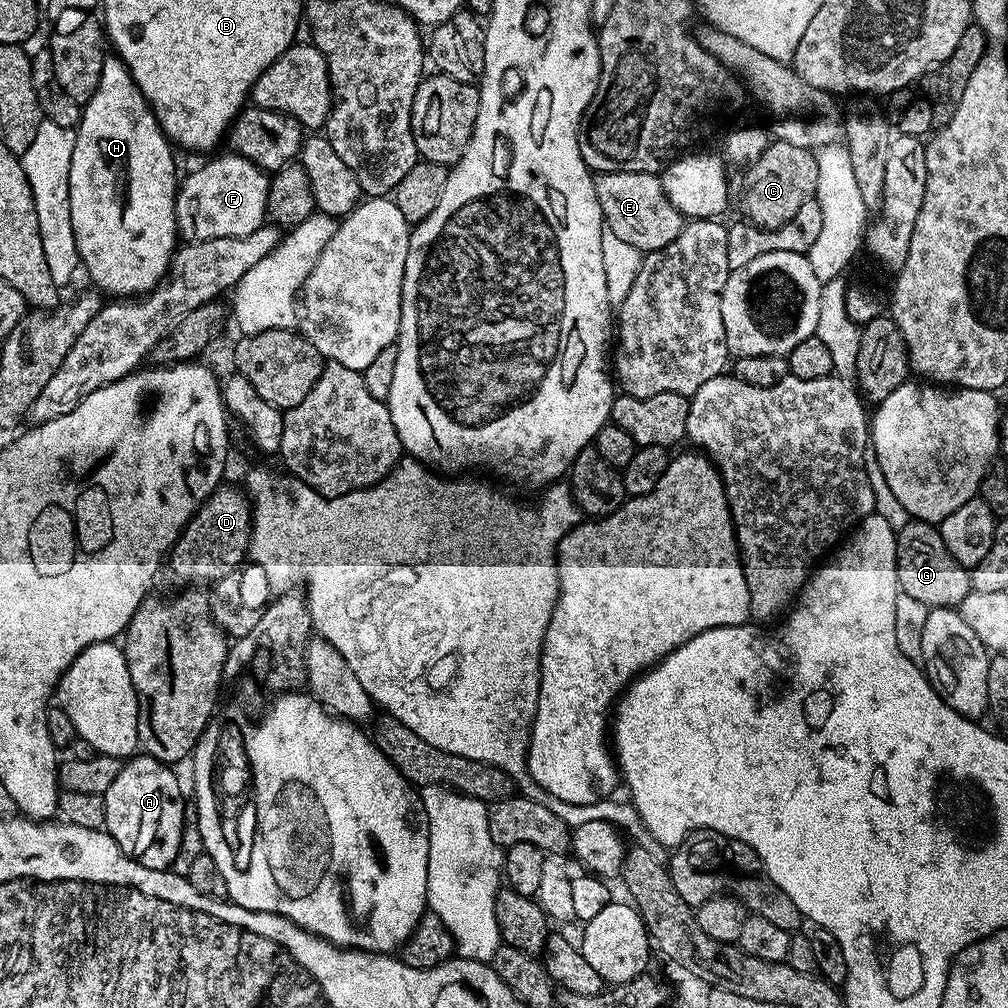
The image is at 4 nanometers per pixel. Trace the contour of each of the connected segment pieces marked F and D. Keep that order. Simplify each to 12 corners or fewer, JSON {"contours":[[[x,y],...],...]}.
{"contours":[[[239,154],[183,177],[185,241],[265,227],[270,176]],[[220,485],[188,519],[166,572],[211,586],[252,540],[247,495]]]}

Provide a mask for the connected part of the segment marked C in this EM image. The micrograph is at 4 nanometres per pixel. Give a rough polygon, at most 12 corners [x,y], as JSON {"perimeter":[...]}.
{"perimeter":[[779,138],[744,176],[740,208],[777,228],[813,199],[817,153]]}

